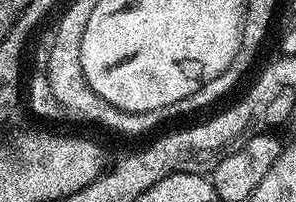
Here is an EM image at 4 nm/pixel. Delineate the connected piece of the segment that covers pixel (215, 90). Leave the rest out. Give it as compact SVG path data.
M86 16L81 17L76 28L58 28L54 32L54 40L49 41L50 52L48 54L46 72L48 82L50 83L52 94L55 95L56 101L66 108L67 113L75 112L78 116L83 116L86 120L91 120L94 124L99 124L102 128L111 128L114 132L123 132L126 136L138 136L141 132L146 132L149 128L157 126L161 120L174 120L177 116L186 116L189 112L198 112L201 108L206 108L209 104L214 104L217 100L222 100L238 83L242 80L242 75L250 68L250 63L254 60L254 55L258 52L258 47L264 44L260 37L242 37L240 50L236 58L216 78L209 80L196 94L188 94L188 98L180 98L180 102L172 102L168 106L160 106L158 110L148 110L147 112L125 112L112 102L104 102L92 86L84 78L84 70L80 62L80 50L84 42L84 28L88 26Z

